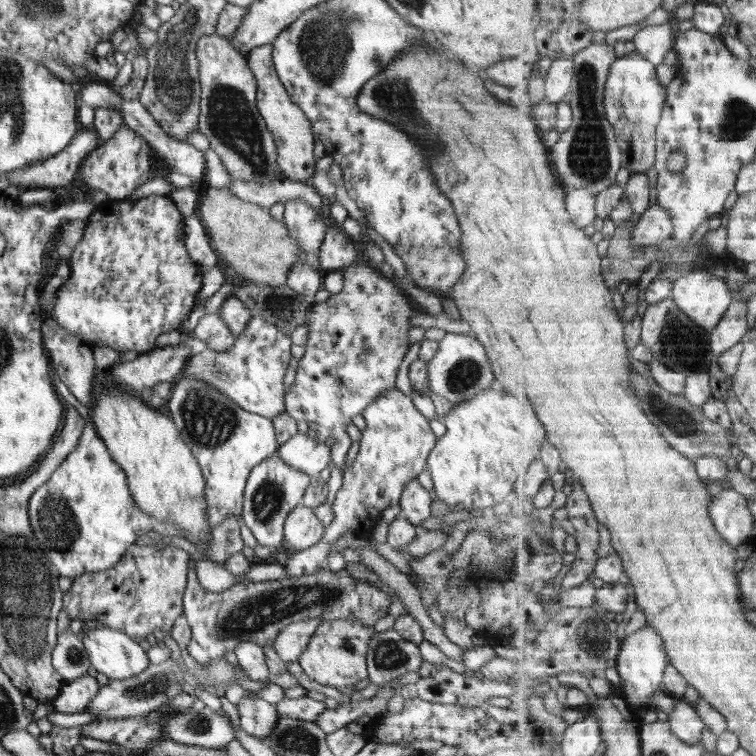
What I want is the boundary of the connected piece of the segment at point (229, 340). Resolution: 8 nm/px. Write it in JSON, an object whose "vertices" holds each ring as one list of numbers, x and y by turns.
{"vertices":[[220,311,202,315,192,332,214,352,228,352,236,340,236,336,223,321]]}

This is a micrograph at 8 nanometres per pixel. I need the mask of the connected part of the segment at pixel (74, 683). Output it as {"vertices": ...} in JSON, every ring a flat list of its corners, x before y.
{"vertices":[[88,674,66,681,58,696,52,700,55,711,64,714,87,712,90,702,98,694,100,687,96,677]]}

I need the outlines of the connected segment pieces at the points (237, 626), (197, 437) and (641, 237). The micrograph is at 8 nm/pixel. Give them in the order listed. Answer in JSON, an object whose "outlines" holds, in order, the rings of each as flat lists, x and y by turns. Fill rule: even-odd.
{"outlines":[[[329,568,319,570,309,575,297,577,284,576,281,579,261,582,238,582,234,586,219,593,205,591,200,585,196,570,189,569,187,587,183,596,183,613,186,616,188,626,192,629,192,639,188,642,187,658,192,658,201,667,207,667,212,659,225,657,226,652,233,651,240,642,254,642,263,647,276,640,276,636,289,624,312,620,324,619,358,619,371,627,379,618,389,613,390,595,368,581,358,582,351,575,342,576,334,573]],[[184,376,173,386,167,408,204,475,204,500,211,531,228,515,236,515,242,524,243,496,250,471,265,458,276,454,279,447,273,422,240,408,218,389]],[[655,199,653,207,640,218,631,240,636,246,658,246,675,237,676,229,670,211]]]}

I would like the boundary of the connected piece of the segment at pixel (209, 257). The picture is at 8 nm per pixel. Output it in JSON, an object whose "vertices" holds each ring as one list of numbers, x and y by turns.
{"vertices":[[195,214,183,217,183,237,190,258,201,270,216,267,218,254,212,248,209,237]]}

